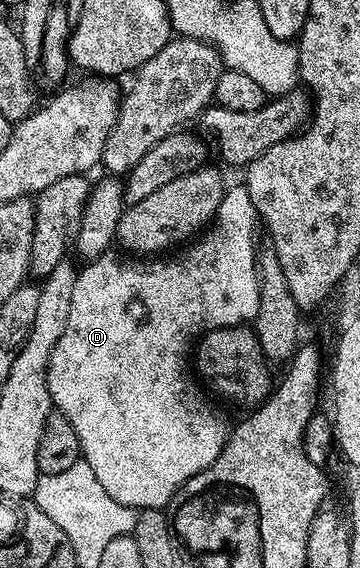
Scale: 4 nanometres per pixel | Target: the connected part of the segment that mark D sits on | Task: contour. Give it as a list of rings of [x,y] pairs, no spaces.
[[[228,185],[223,191],[223,199],[215,213],[213,225],[202,237],[195,240],[200,240],[200,242],[192,241],[175,252],[180,252],[180,254],[172,253],[167,256],[172,256],[172,258],[167,258],[164,262],[155,262],[159,260],[144,260],[142,257],[128,256],[123,252],[118,252],[119,254],[108,252],[101,255],[100,258],[90,259],[84,265],[87,267],[82,267],[79,270],[77,280],[73,284],[73,300],[69,304],[69,320],[65,320],[65,332],[61,332],[61,340],[57,340],[57,344],[49,356],[47,387],[51,393],[54,409],[58,413],[64,414],[69,420],[69,424],[73,424],[73,432],[77,432],[82,461],[87,462],[89,468],[93,468],[93,476],[97,476],[97,480],[101,480],[101,488],[105,488],[105,492],[109,492],[109,496],[113,496],[113,500],[117,500],[117,504],[130,506],[136,511],[163,510],[173,495],[189,479],[200,474],[205,468],[209,468],[209,464],[213,464],[213,460],[217,460],[217,456],[221,456],[221,448],[227,442],[229,425],[227,426],[226,420],[213,407],[207,406],[206,396],[199,391],[198,384],[191,379],[193,370],[189,365],[189,355],[192,353],[193,343],[196,339],[209,331],[230,326],[242,326],[254,319],[259,307],[259,268],[255,265],[257,253],[255,237],[258,236],[259,230],[261,234],[261,219],[258,212],[255,211],[255,205],[249,196],[246,185]]]

